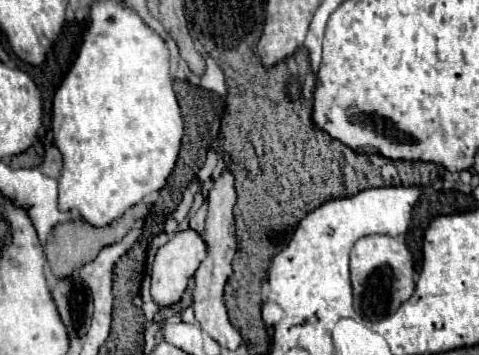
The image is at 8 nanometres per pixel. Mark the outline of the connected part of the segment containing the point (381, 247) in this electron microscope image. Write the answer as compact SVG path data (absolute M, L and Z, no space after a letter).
M390 235L362 237L350 253L354 309L358 315L378 321L392 315L414 293L414 263L406 243Z

